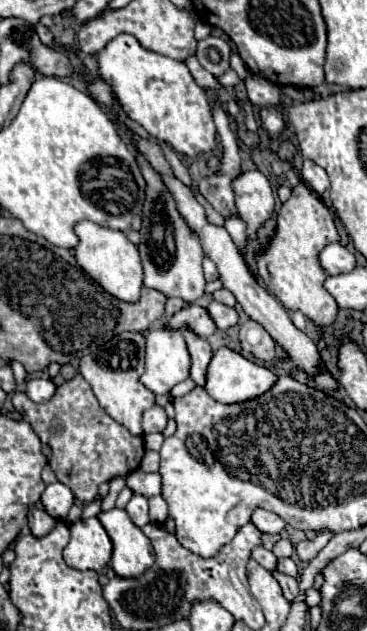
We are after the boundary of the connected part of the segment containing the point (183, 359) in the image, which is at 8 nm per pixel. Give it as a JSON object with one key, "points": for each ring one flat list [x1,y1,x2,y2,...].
{"points":[[156,328,146,338,146,372,140,382,154,394,170,390,190,376,190,354,178,330]]}

